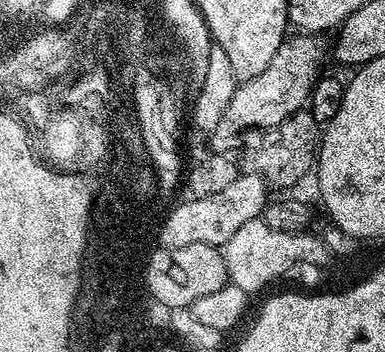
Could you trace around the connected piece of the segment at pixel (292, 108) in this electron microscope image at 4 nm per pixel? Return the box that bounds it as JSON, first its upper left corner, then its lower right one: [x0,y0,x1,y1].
[210,33,329,149]

